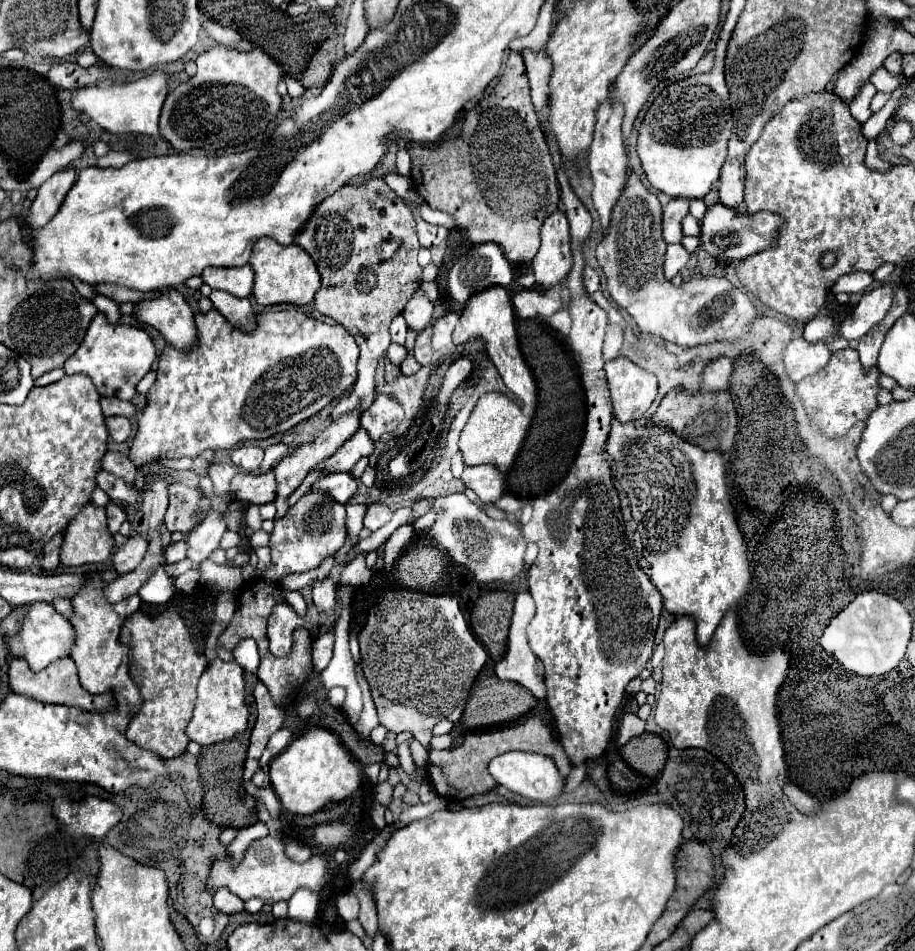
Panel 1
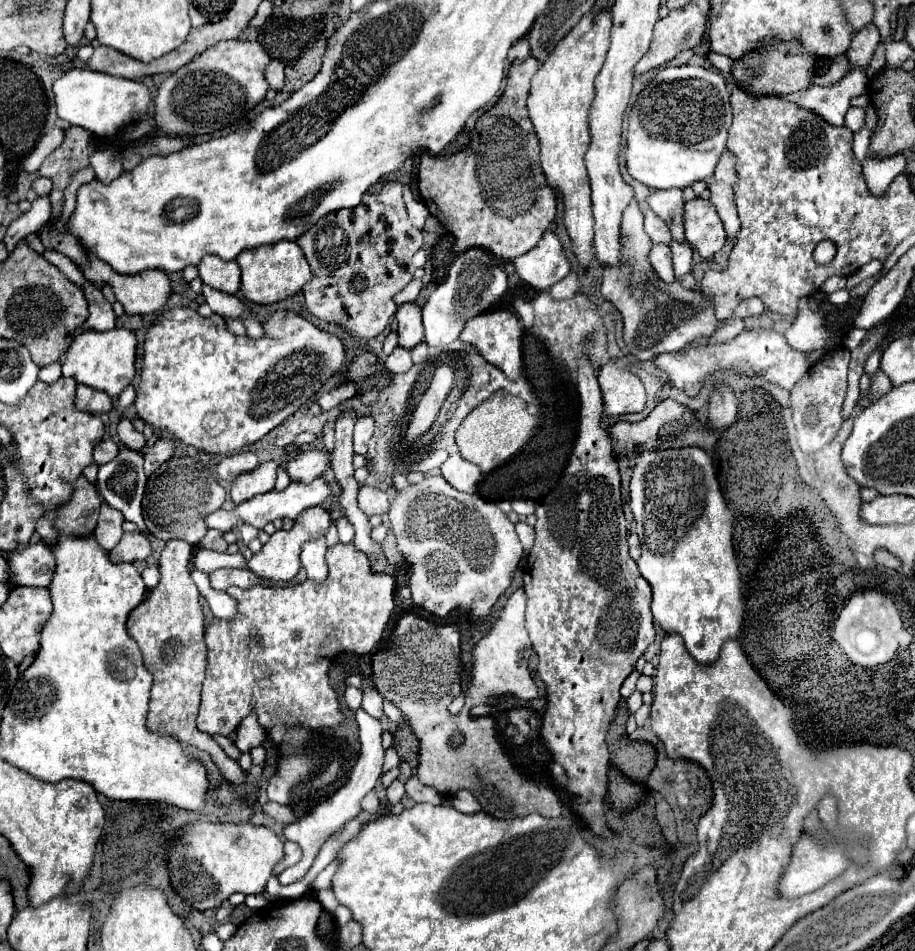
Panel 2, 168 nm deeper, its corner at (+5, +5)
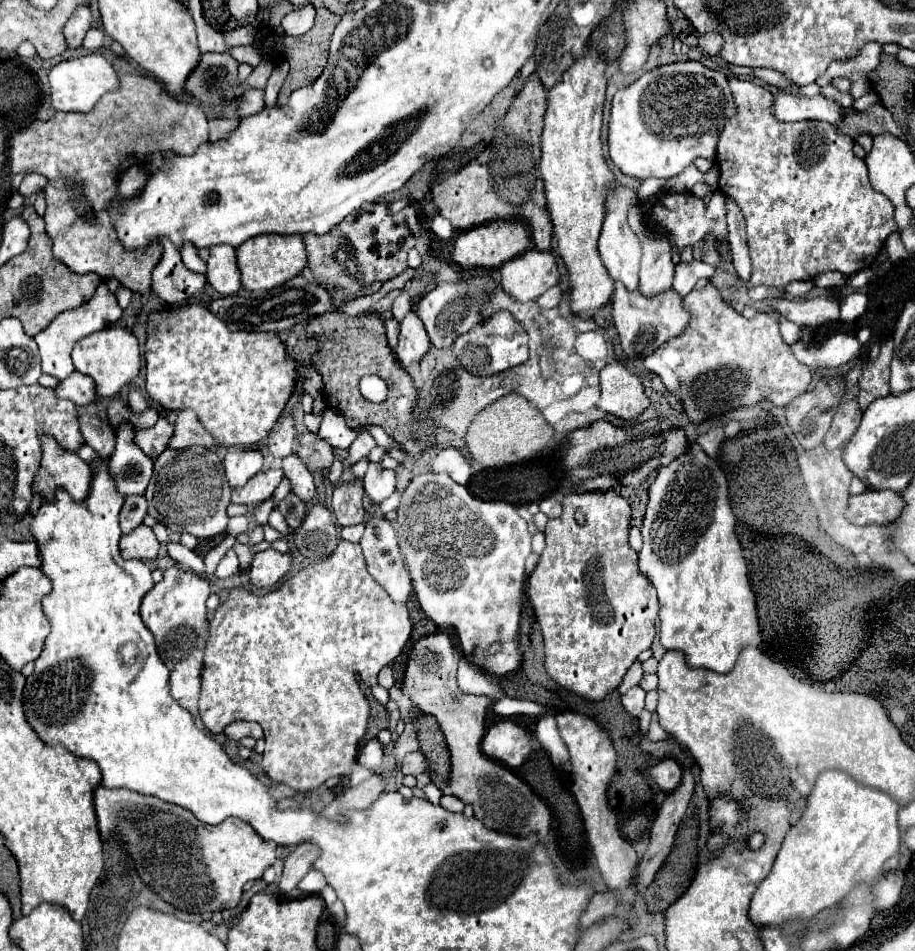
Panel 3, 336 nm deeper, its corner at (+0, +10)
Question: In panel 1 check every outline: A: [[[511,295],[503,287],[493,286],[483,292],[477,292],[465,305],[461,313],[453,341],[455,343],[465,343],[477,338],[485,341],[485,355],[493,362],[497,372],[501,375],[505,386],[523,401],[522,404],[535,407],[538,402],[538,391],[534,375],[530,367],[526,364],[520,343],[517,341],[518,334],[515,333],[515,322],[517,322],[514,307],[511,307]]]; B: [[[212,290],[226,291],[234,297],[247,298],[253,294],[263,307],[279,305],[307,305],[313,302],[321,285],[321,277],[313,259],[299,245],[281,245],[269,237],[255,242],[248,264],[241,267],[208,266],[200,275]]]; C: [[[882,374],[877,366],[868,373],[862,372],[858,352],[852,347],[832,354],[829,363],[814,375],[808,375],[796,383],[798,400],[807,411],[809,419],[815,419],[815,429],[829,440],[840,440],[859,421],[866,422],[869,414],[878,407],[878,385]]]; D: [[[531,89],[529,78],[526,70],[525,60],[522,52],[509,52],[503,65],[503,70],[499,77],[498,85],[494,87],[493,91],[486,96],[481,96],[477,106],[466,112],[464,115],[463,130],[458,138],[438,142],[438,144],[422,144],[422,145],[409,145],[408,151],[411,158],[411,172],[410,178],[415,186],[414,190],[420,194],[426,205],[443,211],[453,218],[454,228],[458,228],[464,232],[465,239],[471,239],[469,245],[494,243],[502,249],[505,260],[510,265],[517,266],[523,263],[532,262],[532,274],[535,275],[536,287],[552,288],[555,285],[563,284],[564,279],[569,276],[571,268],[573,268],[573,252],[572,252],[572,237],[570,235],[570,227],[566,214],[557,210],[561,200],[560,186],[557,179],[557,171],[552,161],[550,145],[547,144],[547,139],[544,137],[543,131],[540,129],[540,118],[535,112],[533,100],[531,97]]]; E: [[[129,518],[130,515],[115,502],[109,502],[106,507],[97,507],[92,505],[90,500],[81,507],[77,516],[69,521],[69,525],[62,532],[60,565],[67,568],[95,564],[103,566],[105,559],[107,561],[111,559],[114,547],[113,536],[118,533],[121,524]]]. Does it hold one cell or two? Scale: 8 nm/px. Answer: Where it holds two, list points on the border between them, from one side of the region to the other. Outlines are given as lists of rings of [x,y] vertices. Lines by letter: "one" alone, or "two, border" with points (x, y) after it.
A: one
B: two, border (248, 264), (253, 272), (252, 293)
C: one
D: two, border (556, 210), (542, 223), (539, 229), (539, 246), (532, 262)
E: two, border (106, 507), (105, 527), (112, 536)

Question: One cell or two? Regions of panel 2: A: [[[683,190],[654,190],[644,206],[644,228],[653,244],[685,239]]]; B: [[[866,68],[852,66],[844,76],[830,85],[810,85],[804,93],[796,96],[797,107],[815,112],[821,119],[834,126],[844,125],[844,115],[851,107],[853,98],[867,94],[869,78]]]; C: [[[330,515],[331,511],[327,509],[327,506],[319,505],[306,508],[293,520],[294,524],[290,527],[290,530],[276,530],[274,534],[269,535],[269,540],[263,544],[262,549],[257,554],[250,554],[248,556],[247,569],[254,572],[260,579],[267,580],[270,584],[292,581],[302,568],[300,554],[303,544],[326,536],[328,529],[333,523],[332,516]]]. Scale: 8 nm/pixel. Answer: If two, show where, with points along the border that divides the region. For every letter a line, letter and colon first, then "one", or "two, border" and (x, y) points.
A: two, border (646, 206), (666, 224), (673, 238)
B: one
C: one

